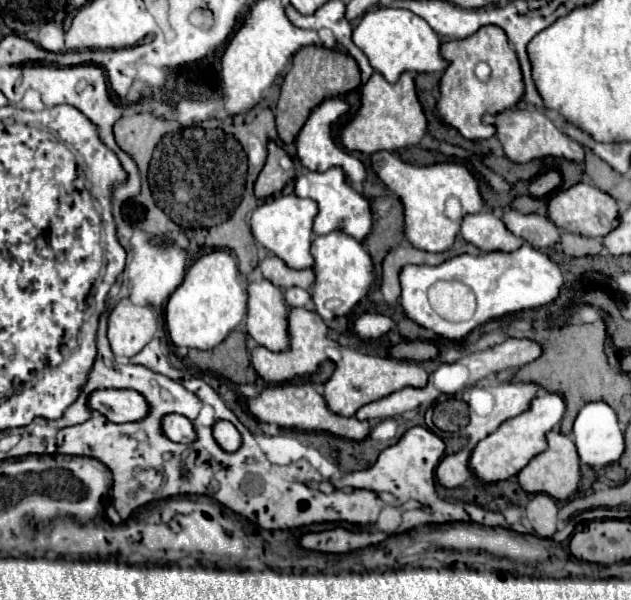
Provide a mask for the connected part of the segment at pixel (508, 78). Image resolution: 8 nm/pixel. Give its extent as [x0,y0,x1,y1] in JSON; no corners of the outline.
[436,26,524,140]

